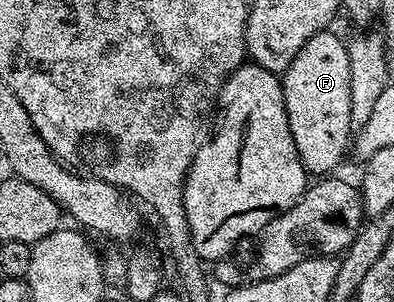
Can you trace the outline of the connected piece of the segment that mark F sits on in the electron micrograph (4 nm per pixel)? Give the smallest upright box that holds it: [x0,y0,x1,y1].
[281,30,352,178]

